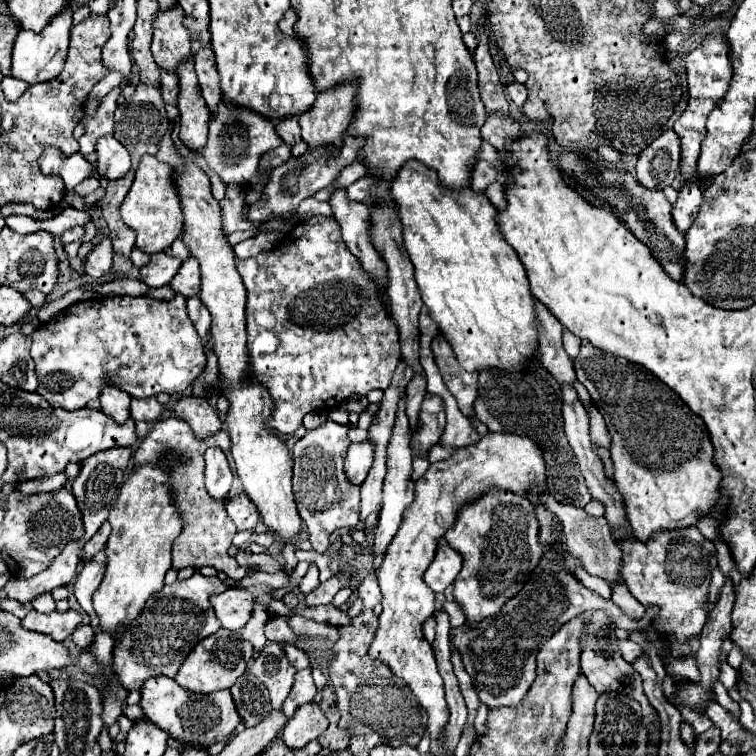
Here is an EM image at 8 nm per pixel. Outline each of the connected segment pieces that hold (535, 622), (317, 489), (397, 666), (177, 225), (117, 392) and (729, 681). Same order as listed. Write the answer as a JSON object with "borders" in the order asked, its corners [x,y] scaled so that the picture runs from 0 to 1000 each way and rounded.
{"borders":[[[[721,721],[721,731],[692,779],[681,790],[676,790],[676,795],[671,795],[671,800],[665,800],[665,806],[655,816],[644,816],[628,829],[615,824],[597,835],[597,848],[610,861],[612,880],[626,896],[626,909],[647,938],[681,935],[692,927],[708,901],[708,869],[713,864],[713,856],[755,816],[763,816],[763,811],[782,811],[787,806],[795,806],[808,816],[808,821],[813,821],[813,827],[827,835],[845,835],[848,829],[858,832],[858,845],[866,851],[877,877],[885,874],[880,851],[874,851],[877,845],[861,829],[864,813],[869,811],[866,803],[858,803],[848,821],[832,819],[824,806],[819,806],[808,792],[798,792],[795,787],[774,779],[753,755],[747,755],[745,739],[747,721]]],[[[433,557],[422,567],[406,570],[403,578],[390,586],[388,594],[390,665],[406,697],[406,710],[411,713],[413,725],[422,731],[430,731],[433,716],[440,702],[454,697],[470,697],[475,692],[475,644],[464,642],[454,620],[454,610],[463,587],[459,565],[443,557]]],[[[647,573],[634,586],[604,594],[594,607],[573,612],[565,626],[549,639],[552,657],[533,684],[522,713],[512,724],[507,745],[499,753],[501,776],[507,784],[507,808],[496,835],[488,866],[507,874],[525,896],[536,901],[552,927],[567,946],[565,967],[570,980],[583,975],[591,956],[591,927],[586,898],[578,888],[575,866],[567,848],[560,843],[560,824],[575,811],[575,784],[560,769],[560,758],[575,737],[578,713],[599,694],[610,668],[631,660],[649,644],[694,652],[702,642],[721,642],[721,607],[718,597],[702,578]]],[[[189,205],[184,224],[179,229],[176,247],[171,250],[163,271],[160,271],[160,287],[165,298],[171,298],[181,311],[181,327],[202,337],[208,332],[216,332],[226,327],[226,321],[239,311],[242,306],[242,284],[239,284],[239,269],[229,247],[229,221],[221,216],[208,213],[202,205]]],[[[142,509],[142,515],[136,515],[136,520],[131,522],[131,530],[134,530],[134,544],[149,552],[152,557],[163,560],[171,552],[173,525],[168,525],[163,515],[152,515],[152,509]]],[[[959,874],[954,877],[951,901],[958,906],[958,909],[962,909],[962,913],[967,911],[967,909],[970,909],[975,902],[975,888],[968,884],[967,880],[962,880]]]]}

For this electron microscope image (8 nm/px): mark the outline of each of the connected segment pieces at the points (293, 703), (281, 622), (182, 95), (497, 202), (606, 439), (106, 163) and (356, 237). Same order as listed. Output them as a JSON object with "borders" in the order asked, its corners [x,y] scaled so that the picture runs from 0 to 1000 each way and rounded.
{"borders":[[[[403,885],[403,888],[393,888],[390,893],[390,903],[388,903],[388,911],[382,917],[382,922],[377,925],[377,933],[372,935],[374,943],[385,951],[385,946],[390,943],[390,938],[401,930],[409,930],[419,917],[419,909],[411,898],[411,885]]],[[[382,813],[358,816],[351,824],[351,843],[356,848],[364,848],[364,851],[393,851],[393,848],[406,848],[409,845],[409,843],[396,843],[396,840],[388,837],[388,832],[382,827]]],[[[255,81],[237,83],[234,102],[237,102],[237,149],[239,149],[237,181],[250,197],[263,202],[274,189],[276,147],[266,128]]],[[[652,239],[649,245],[644,245],[642,258],[652,266],[652,271],[657,276],[665,276],[668,274],[668,242],[665,239]]],[[[779,536],[776,546],[779,546],[779,562],[782,562],[782,583],[798,594],[806,594],[808,591],[808,573],[803,573],[803,562],[798,557],[798,549],[792,546],[792,541],[787,541],[787,536]]],[[[136,179],[128,187],[128,226],[142,237],[157,237],[173,224],[171,200],[152,184],[152,179]]],[[[446,247],[435,263],[440,276],[440,287],[451,298],[454,319],[459,329],[478,345],[480,356],[485,356],[504,380],[504,396],[512,401],[512,353],[504,337],[488,319],[488,274],[478,266],[464,266],[454,247]]]]}

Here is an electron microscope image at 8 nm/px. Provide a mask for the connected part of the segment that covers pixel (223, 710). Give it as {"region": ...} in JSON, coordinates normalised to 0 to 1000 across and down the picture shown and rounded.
{"region":[[[226,896],[194,898],[187,909],[184,933],[197,954],[202,954],[210,964],[221,967],[229,978],[242,983],[271,983],[276,988],[287,980],[298,980],[319,956],[316,940],[311,938],[311,927],[303,911],[284,914],[284,917],[258,917],[242,911]]]}

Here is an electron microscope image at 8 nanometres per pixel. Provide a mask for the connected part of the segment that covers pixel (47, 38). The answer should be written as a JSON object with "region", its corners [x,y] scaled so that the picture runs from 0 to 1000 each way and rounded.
{"region":[[[89,7],[75,22],[67,25],[62,38],[54,44],[41,44],[41,41],[25,41],[17,62],[17,86],[15,86],[15,99],[20,104],[28,104],[38,112],[44,110],[57,110],[73,104],[86,83],[89,75],[89,62],[91,62],[91,38],[94,38],[94,17],[97,12]]]}

